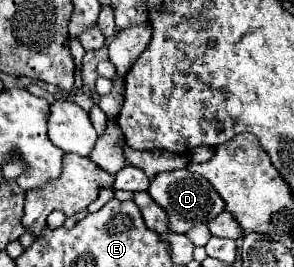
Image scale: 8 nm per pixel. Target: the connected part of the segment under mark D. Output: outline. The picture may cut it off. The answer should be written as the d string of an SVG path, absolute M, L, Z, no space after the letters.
M187 169L165 171L155 175L151 179L149 195L153 197L155 203L159 203L167 211L171 231L175 233L187 233L199 223L209 223L213 217L217 217L223 211L223 199L219 199L219 193L211 187L211 183L207 183L207 179Z

